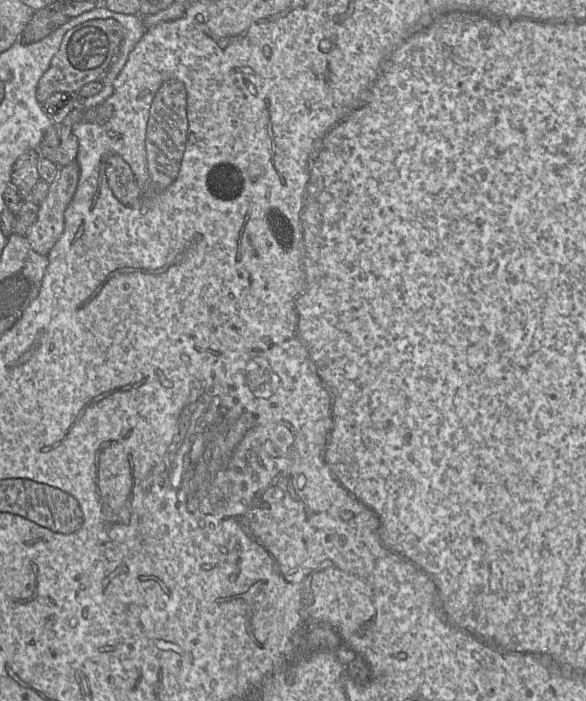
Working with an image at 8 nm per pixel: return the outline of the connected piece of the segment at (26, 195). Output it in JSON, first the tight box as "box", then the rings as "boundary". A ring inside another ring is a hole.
{"box":[11,149,40,200],"boundary":[[[30,149],[23,153],[14,163],[11,173],[11,183],[17,188],[22,199],[30,200],[30,194],[40,179],[38,166],[39,149]]]}

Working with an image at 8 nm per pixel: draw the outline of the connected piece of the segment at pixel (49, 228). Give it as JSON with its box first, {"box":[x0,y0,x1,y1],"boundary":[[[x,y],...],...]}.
{"box":[25,160,79,255],"boundary":[[[75,160],[61,167],[55,180],[49,184],[48,195],[39,205],[37,220],[25,235],[35,252],[48,255],[61,237],[65,211],[75,195],[79,175],[79,165]]]}

